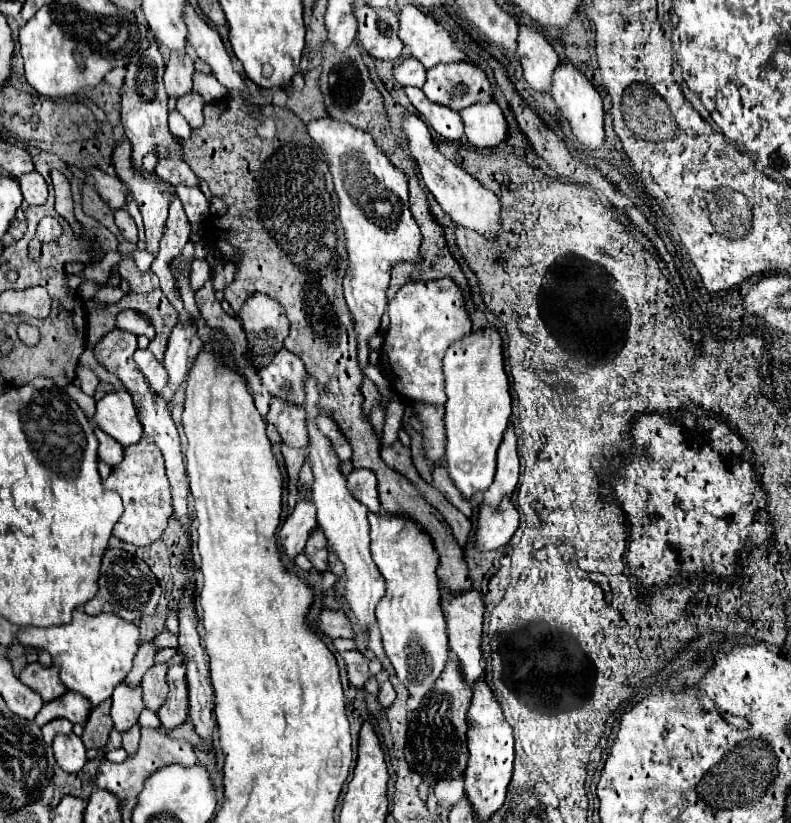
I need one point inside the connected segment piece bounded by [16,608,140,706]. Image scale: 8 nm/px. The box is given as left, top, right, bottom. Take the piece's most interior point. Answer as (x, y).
(93, 653)

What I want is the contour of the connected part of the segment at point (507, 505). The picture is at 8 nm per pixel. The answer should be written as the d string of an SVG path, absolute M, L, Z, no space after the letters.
M504 498L498 508L488 508L482 504L474 528L474 548L478 552L494 552L504 548L516 532L518 524L520 516L510 498Z

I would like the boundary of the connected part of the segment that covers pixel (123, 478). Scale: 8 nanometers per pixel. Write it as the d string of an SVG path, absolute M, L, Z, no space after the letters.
M142 438L138 444L124 448L124 460L114 466L112 474L104 480L104 486L118 492L124 502L124 512L112 532L116 538L132 542L136 546L146 546L162 536L172 514L170 484L164 470L164 458L154 442Z

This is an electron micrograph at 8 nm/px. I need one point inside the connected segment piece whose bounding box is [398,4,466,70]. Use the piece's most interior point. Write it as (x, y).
(427, 41)

